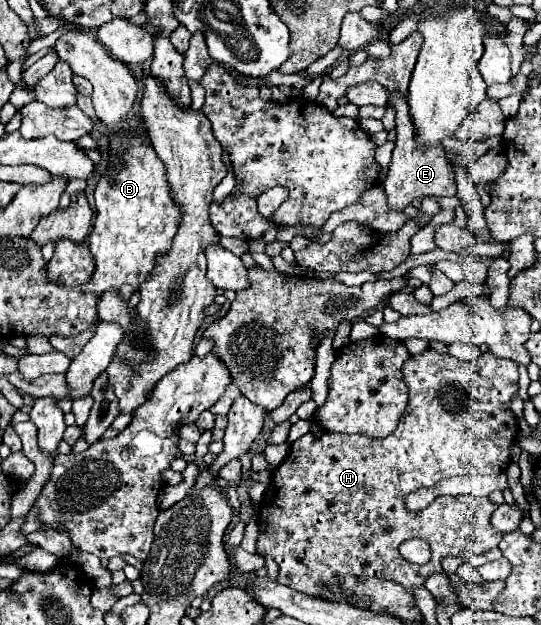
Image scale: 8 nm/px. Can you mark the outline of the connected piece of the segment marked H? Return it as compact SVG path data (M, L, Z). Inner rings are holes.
M426 350L420 356L412 356L402 372L410 400L406 420L400 420L390 436L378 440L360 434L324 432L322 438L316 438L308 432L290 444L288 456L278 468L274 468L258 510L256 552L274 558L280 568L280 584L288 584L290 588L312 594L314 598L328 598L330 602L346 604L348 598L340 598L340 594L324 594L316 582L340 582L340 578L348 576L392 578L414 594L416 588L424 586L428 576L442 572L442 560L446 556L466 560L468 554L486 554L498 546L502 536L490 524L490 516L498 506L488 498L438 496L428 508L412 512L406 508L406 496L418 488L436 486L450 476L478 474L480 466L482 474L504 472L508 468L508 448L516 438L516 416L506 412L506 402L510 402L518 390L516 362L484 352L476 364L470 364L448 354ZM410 538L422 538L430 544L432 558L428 564L410 564L400 556L398 546Z

